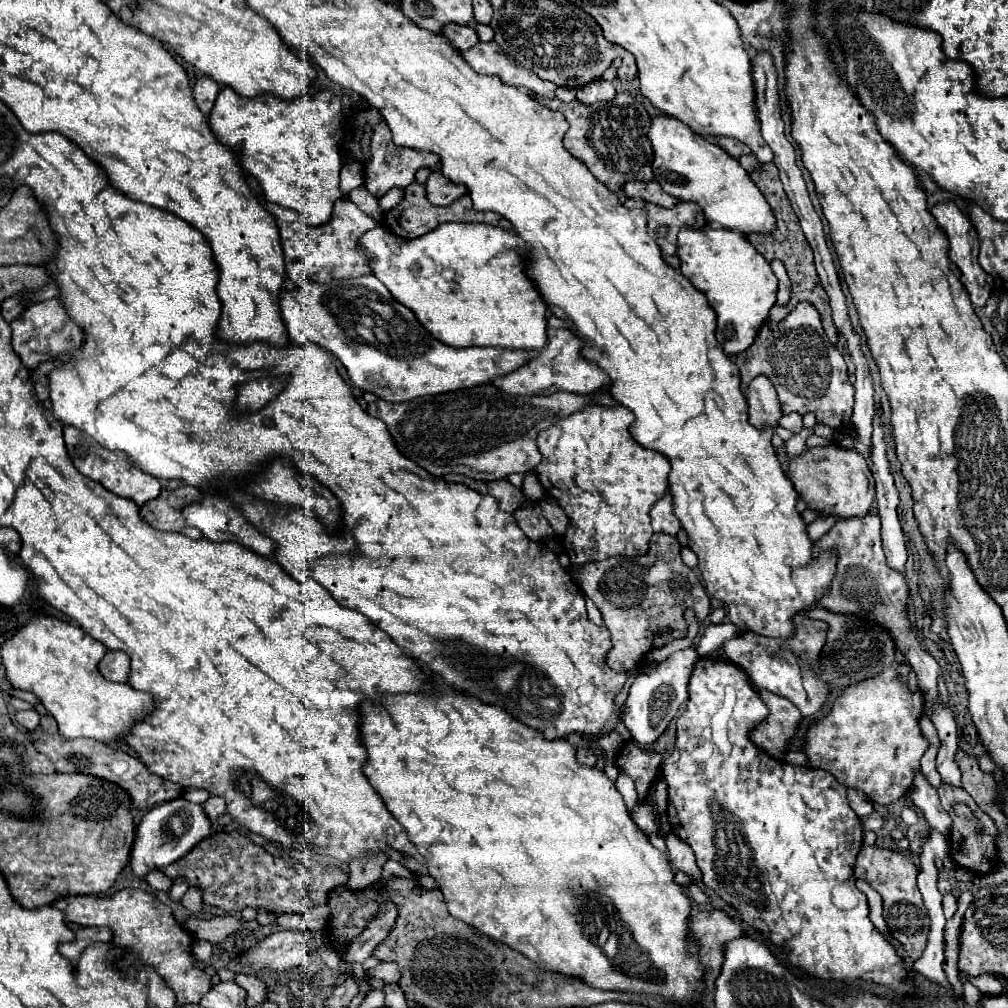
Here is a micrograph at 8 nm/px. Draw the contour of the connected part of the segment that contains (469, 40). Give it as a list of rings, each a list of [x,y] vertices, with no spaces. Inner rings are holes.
[[[448,24],[444,26],[442,32],[452,46],[456,46],[458,50],[470,50],[474,44],[478,44],[478,34],[472,26],[458,26],[458,24]]]

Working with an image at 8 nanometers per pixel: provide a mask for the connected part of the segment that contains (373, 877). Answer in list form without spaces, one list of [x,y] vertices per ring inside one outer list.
[[[370,856],[370,858],[356,860],[356,864],[350,864],[350,878],[346,888],[350,892],[360,892],[364,888],[374,886],[380,880],[380,870],[384,862],[386,862],[384,856],[378,856],[378,858]]]

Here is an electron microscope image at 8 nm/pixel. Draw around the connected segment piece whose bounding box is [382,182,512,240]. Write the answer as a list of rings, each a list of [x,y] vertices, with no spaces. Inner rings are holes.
[[[412,182],[412,184],[406,188],[404,200],[402,200],[398,206],[394,206],[392,210],[388,210],[388,212],[384,214],[384,218],[382,218],[382,226],[384,226],[388,232],[392,232],[392,234],[396,234],[396,236],[400,236],[400,238],[406,238],[406,240],[424,236],[424,234],[432,232],[436,226],[440,226],[440,224],[444,224],[444,222],[476,222],[476,224],[492,224],[492,226],[500,226],[500,228],[504,228],[504,230],[512,230],[512,224],[510,224],[506,218],[502,218],[500,214],[474,210],[474,208],[472,208],[472,200],[470,200],[468,194],[462,196],[462,198],[458,198],[458,200],[452,202],[450,206],[434,206],[434,204],[430,204],[428,198],[426,198],[426,186],[424,186],[424,184],[418,184],[418,182]]]

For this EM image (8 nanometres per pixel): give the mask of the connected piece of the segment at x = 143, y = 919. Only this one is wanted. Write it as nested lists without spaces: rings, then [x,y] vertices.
[[[124,888],[104,898],[94,895],[66,896],[56,900],[52,906],[62,910],[66,914],[66,920],[70,920],[72,924],[108,926],[114,932],[112,944],[130,950],[136,958],[142,958],[140,962],[154,966],[156,972],[166,980],[166,984],[170,984],[170,988],[176,992],[178,1006],[200,1002],[202,994],[206,992],[202,984],[208,984],[210,978],[202,970],[194,968],[192,954],[194,938],[176,922],[176,918],[172,918],[172,910],[160,900],[156,900],[154,894]]]

